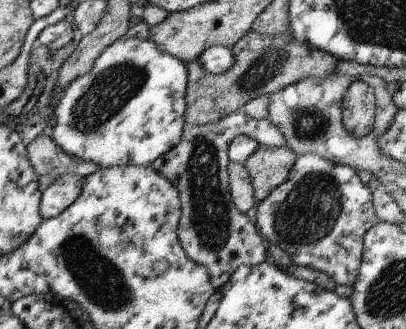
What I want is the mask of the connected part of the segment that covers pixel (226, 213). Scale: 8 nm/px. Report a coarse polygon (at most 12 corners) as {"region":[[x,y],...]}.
{"region":[[242,110],[186,122],[151,165],[183,191],[187,256],[216,291],[268,243],[230,193],[239,135],[289,147],[268,119]]}

